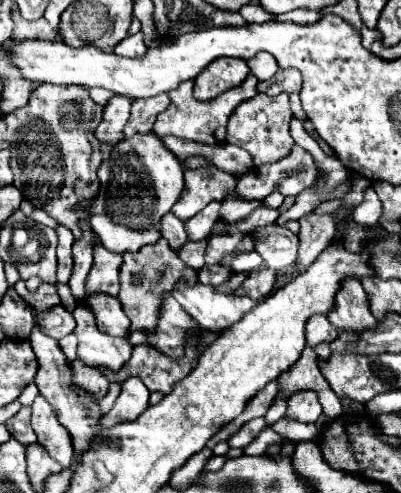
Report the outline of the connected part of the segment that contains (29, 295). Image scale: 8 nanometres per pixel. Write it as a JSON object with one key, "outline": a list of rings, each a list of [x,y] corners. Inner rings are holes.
{"outline":[[[20,280],[16,284],[16,290],[20,292],[20,296],[24,298],[24,302],[34,312],[42,312],[42,310],[50,310],[52,306],[60,306],[60,298],[58,298],[58,292],[56,292],[54,284],[40,284],[34,292],[30,292],[30,290],[26,290],[26,286]]]}

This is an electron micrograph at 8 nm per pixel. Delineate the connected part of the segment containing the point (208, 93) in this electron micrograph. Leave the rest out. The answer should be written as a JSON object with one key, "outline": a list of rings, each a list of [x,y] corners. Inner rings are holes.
{"outline":[[[240,58],[214,60],[196,76],[194,96],[198,100],[212,100],[222,92],[240,86],[248,74],[248,64]]]}

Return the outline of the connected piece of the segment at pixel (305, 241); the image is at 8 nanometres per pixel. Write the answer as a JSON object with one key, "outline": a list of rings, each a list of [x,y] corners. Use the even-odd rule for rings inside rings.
{"outline":[[[306,214],[298,222],[300,222],[300,234],[298,234],[300,250],[292,276],[302,274],[336,236],[336,222],[330,214],[324,216]]]}

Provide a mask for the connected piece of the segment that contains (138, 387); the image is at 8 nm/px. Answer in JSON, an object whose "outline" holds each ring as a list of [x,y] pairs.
{"outline":[[[128,378],[126,382],[122,382],[122,390],[114,402],[114,408],[102,418],[100,424],[104,428],[110,428],[120,422],[136,420],[148,408],[148,394],[150,392],[140,378]]]}

